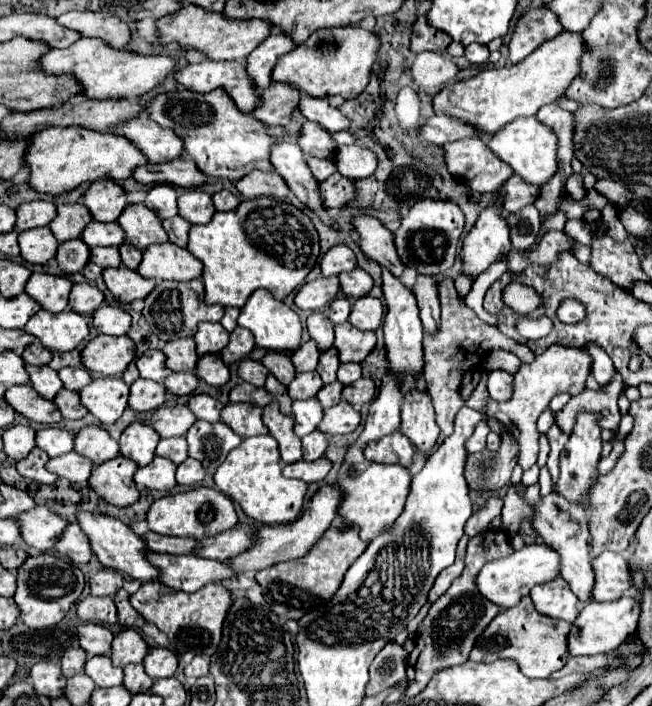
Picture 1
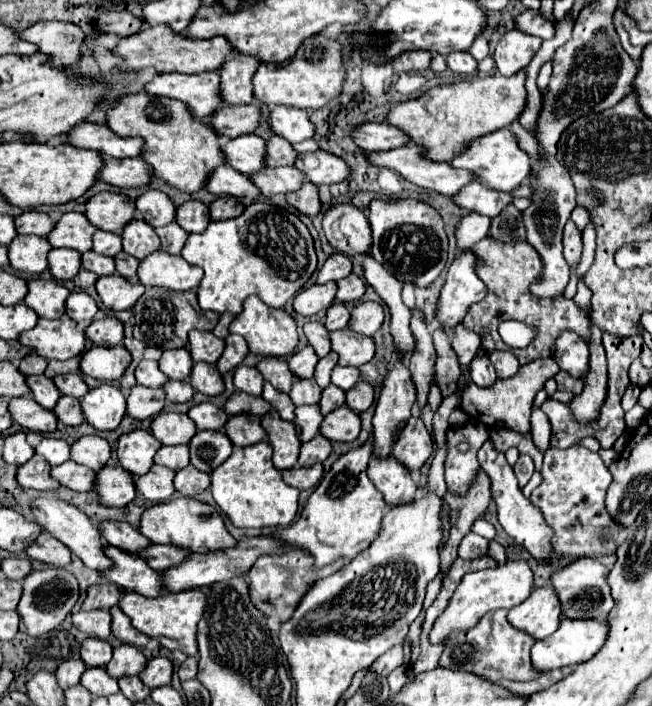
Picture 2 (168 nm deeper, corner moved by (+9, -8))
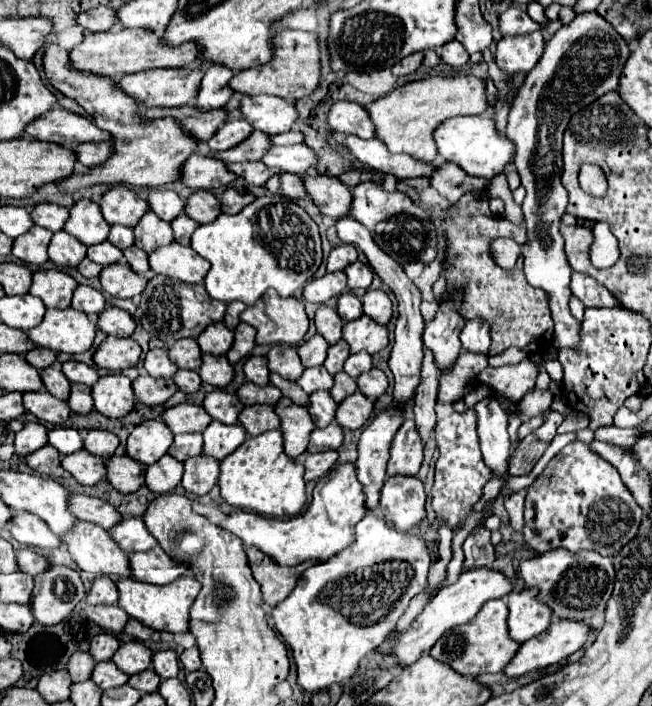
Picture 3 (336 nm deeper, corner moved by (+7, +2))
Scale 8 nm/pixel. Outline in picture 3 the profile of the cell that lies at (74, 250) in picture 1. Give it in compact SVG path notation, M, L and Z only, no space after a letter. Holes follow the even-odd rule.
M56 232L48 246L50 260L60 268L76 268L86 258L86 246L68 232Z

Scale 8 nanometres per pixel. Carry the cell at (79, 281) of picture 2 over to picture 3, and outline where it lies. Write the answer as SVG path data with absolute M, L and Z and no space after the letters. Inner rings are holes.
M86 258L86 260L78 266L78 272L80 272L84 278L96 278L96 276L100 274L100 270L102 270L102 266L94 264L90 258Z

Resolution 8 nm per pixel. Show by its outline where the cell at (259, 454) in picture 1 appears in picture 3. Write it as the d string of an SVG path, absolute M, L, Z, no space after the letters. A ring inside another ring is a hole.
M270 430L256 438L248 438L240 448L220 462L220 472L220 494L236 508L260 516L268 516L266 510L270 510L270 516L274 518L292 518L298 516L306 504L304 466L286 456L280 430Z

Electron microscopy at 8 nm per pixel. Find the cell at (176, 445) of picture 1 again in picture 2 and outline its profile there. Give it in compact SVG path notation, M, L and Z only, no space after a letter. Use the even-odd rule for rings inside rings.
M182 444L182 446L162 446L158 452L156 452L156 458L154 458L156 464L162 464L170 470L182 470L184 466L190 464L188 460L188 446Z

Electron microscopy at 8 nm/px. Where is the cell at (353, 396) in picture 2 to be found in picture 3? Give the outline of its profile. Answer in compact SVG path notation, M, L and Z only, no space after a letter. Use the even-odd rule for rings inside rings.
M372 368L370 372L362 374L356 382L358 382L358 390L364 396L370 396L370 400L378 400L386 392L386 388L388 388L388 378L378 368Z

